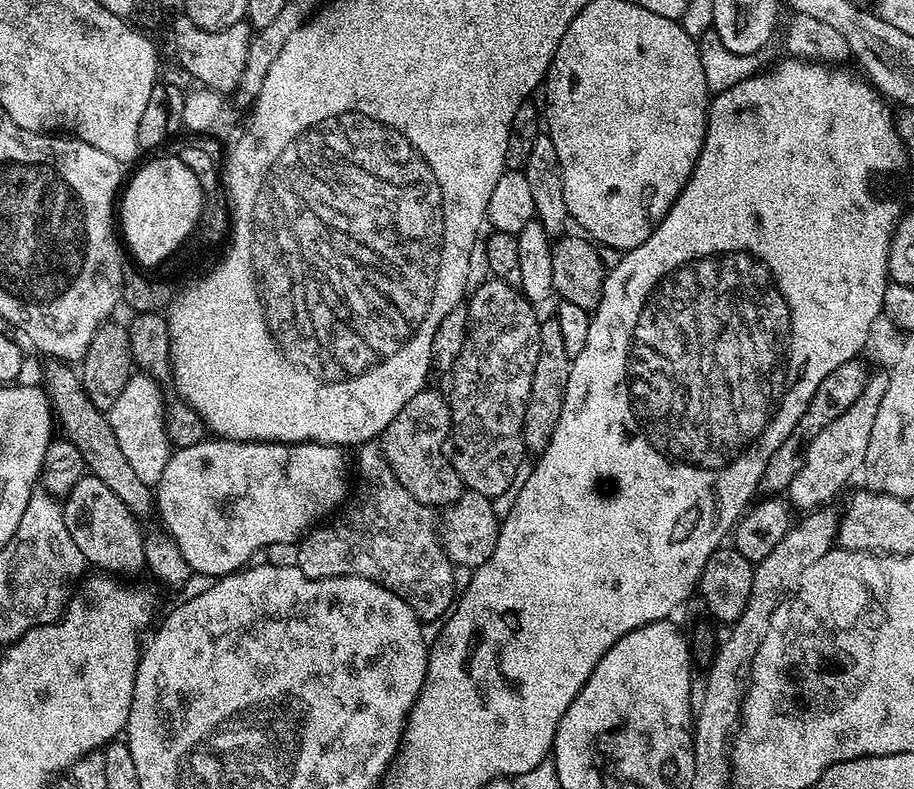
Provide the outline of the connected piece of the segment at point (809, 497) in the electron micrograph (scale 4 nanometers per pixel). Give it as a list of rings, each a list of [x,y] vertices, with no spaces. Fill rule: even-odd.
[[[873,371],[868,378],[866,390],[818,438],[814,438],[808,443],[808,450],[804,453],[804,465],[802,470],[798,470],[798,478],[790,482],[786,493],[786,500],[793,509],[799,510],[819,510],[831,505],[832,499],[847,486],[852,480],[852,475],[859,473],[864,466],[866,458],[866,445],[870,443],[870,429],[874,427],[874,418],[878,415],[878,406],[882,402],[882,394],[886,394],[888,389],[888,377],[882,371]]]

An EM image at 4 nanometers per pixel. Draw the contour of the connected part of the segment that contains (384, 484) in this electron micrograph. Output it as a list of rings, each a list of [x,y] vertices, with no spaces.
[[[379,443],[359,445],[358,452],[360,457],[354,460],[354,472],[360,475],[360,481],[357,484],[355,481],[350,499],[331,519],[313,527],[299,541],[295,567],[315,580],[339,576],[366,578],[398,594],[424,622],[447,617],[458,596],[457,569],[440,544],[433,509],[418,502],[398,482]]]

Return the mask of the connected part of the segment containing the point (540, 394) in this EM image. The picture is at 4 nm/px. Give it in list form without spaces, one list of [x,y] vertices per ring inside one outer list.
[[[540,320],[540,349],[538,350],[538,362],[534,362],[534,382],[530,382],[530,398],[526,402],[526,414],[522,434],[524,446],[529,453],[539,454],[550,446],[550,438],[554,438],[554,426],[558,426],[558,418],[562,418],[562,406],[566,402],[566,386],[570,382],[570,370],[572,369],[572,356],[567,348],[568,340],[564,337],[564,328],[556,320]]]

